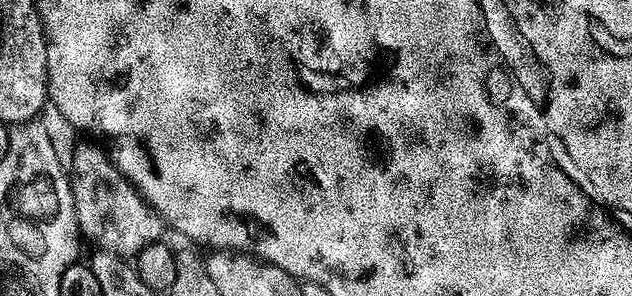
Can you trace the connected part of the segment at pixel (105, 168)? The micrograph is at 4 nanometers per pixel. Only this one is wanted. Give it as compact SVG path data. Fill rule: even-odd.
M83 141L71 153L69 176L73 203L75 204L75 221L79 224L79 233L89 237L101 249L124 259L134 258L145 246L152 245L164 235L165 222L139 194L131 184L106 148L90 145Z

